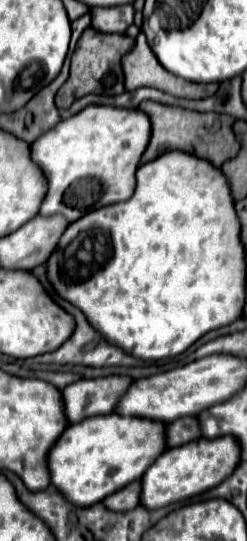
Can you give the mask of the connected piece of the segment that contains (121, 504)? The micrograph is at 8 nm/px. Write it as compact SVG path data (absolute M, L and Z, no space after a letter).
M133 481L127 487L123 487L121 491L103 499L103 505L109 511L131 511L131 507L137 507L137 503L139 503L139 491L141 491L139 481Z

